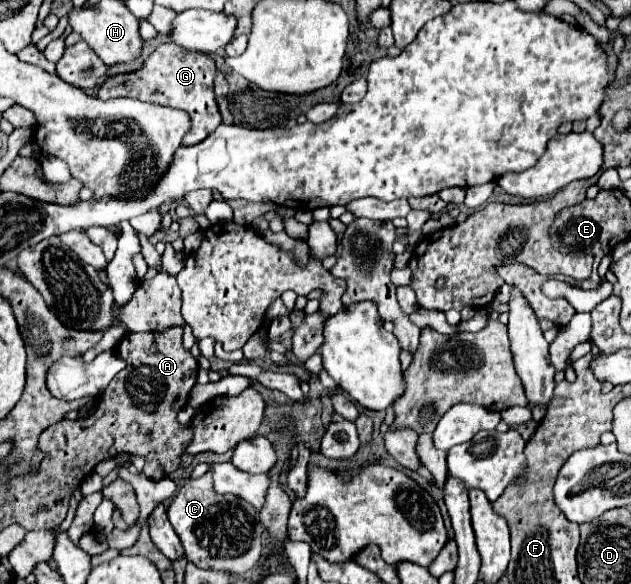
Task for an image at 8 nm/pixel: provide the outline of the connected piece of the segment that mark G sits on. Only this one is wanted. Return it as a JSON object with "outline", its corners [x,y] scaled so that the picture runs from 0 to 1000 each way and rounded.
{"outline":[[[252,75],[246,82],[246,89],[236,92],[236,99],[230,103],[230,110],[220,120],[173,130],[160,144],[157,164],[160,168],[204,164],[204,168],[217,168],[223,175],[296,188],[306,216],[303,216],[303,226],[293,233],[290,247],[293,250],[312,247],[322,236],[328,236],[350,212],[350,195],[347,195],[347,182],[341,171],[341,158],[338,158],[341,123],[344,123],[344,116],[331,92],[296,92],[293,86],[281,86],[281,79],[274,79],[274,75]]]}

